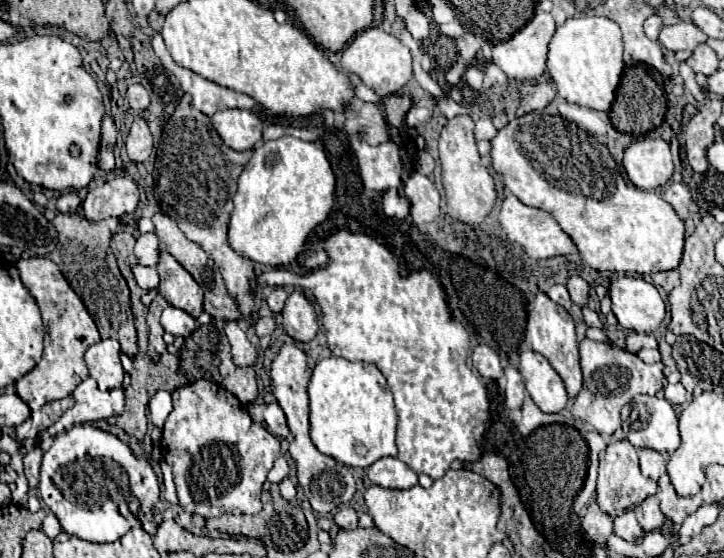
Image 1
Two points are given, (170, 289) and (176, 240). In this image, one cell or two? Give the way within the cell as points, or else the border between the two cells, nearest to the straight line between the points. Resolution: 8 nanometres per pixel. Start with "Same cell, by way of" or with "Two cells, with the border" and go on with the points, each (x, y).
Two cells, with the border (160, 251), (171, 253), (175, 260), (193, 276), (197, 284), (201, 285), (204, 292), (204, 311)

